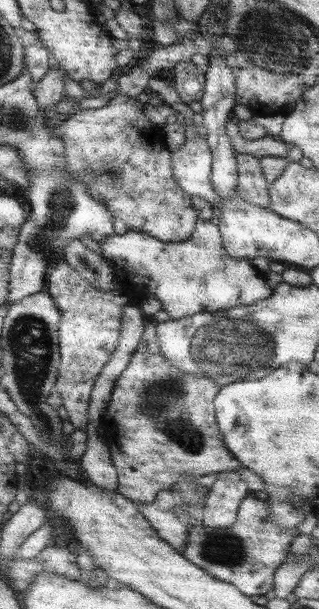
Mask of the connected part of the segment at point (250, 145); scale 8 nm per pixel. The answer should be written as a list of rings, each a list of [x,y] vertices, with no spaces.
[[[229,120],[225,124],[225,132],[230,138],[234,151],[237,154],[248,154],[256,158],[261,157],[287,157],[290,145],[278,137],[264,136],[256,140],[245,140],[240,136],[238,121]]]

